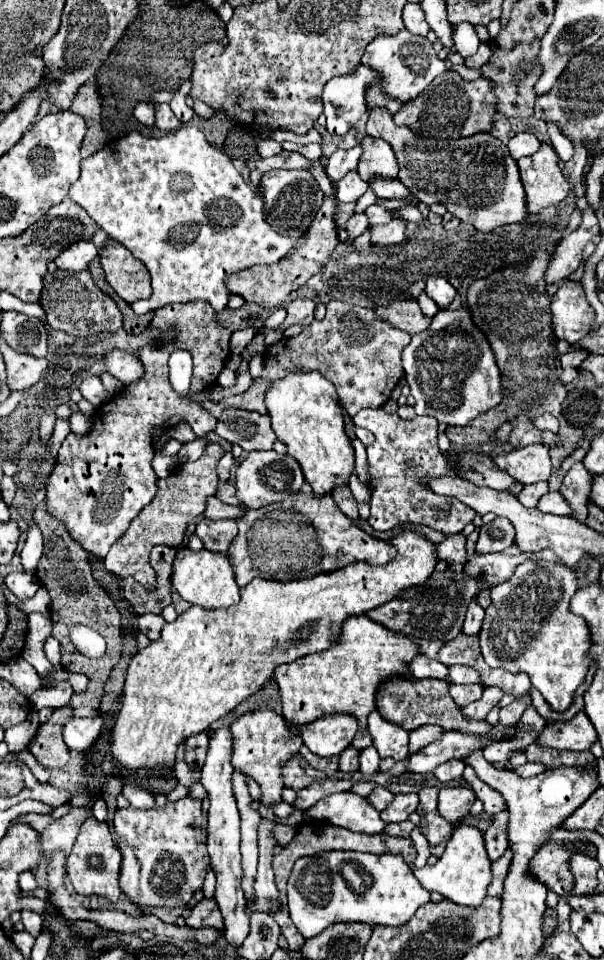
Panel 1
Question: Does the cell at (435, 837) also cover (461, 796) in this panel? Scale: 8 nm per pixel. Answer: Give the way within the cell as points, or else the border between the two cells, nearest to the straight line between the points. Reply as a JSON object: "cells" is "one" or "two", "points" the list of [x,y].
{"cells":"two","points":[[439,788],[437,806],[438,813],[440,814],[440,817],[443,817],[444,819],[446,819],[448,823],[451,823],[453,826],[455,826]]}

